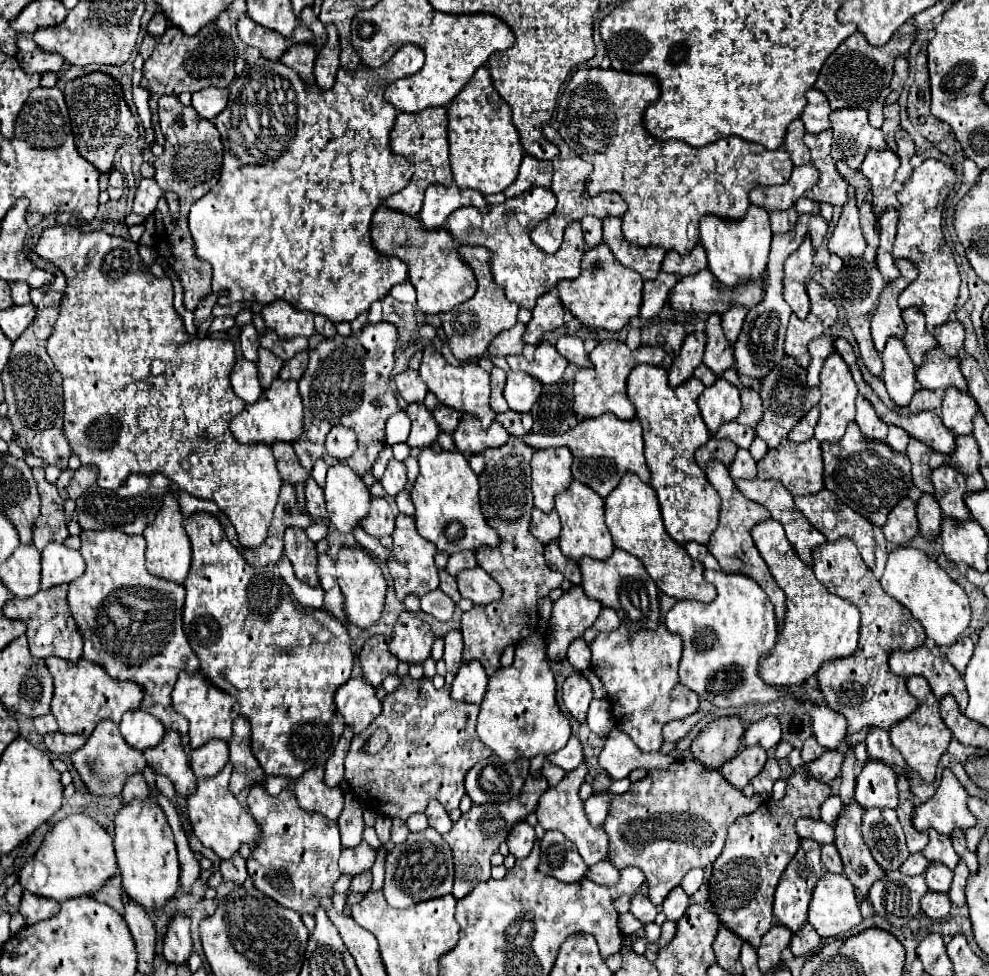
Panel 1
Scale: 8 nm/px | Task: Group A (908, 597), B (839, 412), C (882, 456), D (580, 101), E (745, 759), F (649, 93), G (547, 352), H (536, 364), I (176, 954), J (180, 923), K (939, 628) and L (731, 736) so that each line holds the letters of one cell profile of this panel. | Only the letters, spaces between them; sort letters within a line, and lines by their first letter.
A K
B
C
D F
E
G H
I J
L

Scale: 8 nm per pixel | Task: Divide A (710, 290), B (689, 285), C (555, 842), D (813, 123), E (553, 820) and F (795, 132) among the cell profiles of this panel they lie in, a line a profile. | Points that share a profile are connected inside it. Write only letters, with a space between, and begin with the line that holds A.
A B
C
D
E
F

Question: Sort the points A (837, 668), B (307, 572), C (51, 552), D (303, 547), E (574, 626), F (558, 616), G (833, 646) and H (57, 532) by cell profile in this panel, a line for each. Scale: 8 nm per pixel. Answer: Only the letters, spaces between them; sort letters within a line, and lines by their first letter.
A
B D
C
E F
G
H

